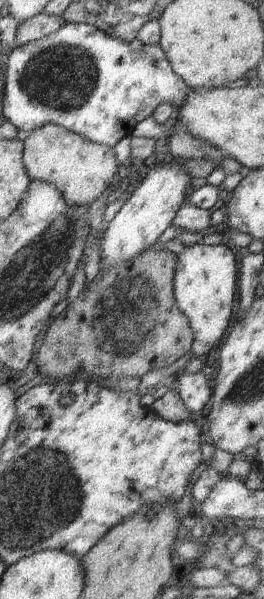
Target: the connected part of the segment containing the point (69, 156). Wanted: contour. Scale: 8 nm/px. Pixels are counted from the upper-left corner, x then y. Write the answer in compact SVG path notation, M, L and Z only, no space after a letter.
M45 124L45 126L30 132L24 140L22 161L31 181L39 180L39 182L54 185L61 192L61 196L65 198L68 206L91 205L122 175L122 169L117 165L114 148L97 144L97 142L89 142L83 136L79 136L75 132L69 132L69 130L55 124Z

